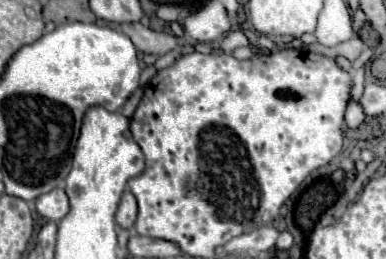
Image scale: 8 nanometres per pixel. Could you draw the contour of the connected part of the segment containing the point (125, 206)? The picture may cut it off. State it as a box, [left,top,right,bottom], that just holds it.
[115,189,137,229]

